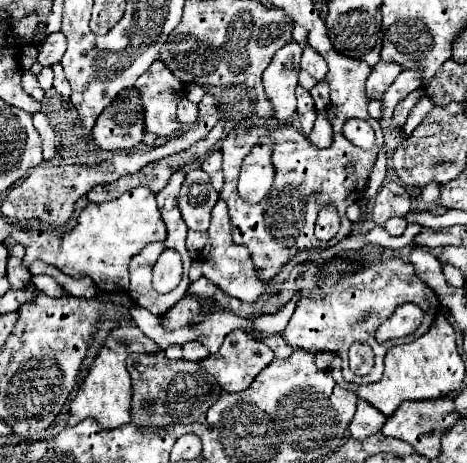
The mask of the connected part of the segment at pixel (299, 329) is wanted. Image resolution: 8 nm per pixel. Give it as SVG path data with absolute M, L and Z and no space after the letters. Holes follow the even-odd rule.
M401 258L393 260L383 260L383 262L365 262L363 270L359 272L349 272L349 262L347 260L329 260L323 266L307 266L307 270L301 274L297 280L297 296L301 296L297 310L293 318L289 320L283 338L293 346L309 352L333 352L343 360L343 376L347 382L353 384L371 384L381 380L383 376L383 358L387 348L403 342L411 342L417 338L415 334L397 338L397 340L387 340L387 342L377 342L375 332L385 322L399 304L405 302L415 302L417 306L423 308L425 316L419 326L419 336L425 334L433 322L433 318L439 314L441 304L435 292L423 284L417 274L413 264L405 264ZM353 342L367 342L373 352L375 352L375 366L367 376L357 376L349 370L347 362L347 350Z

